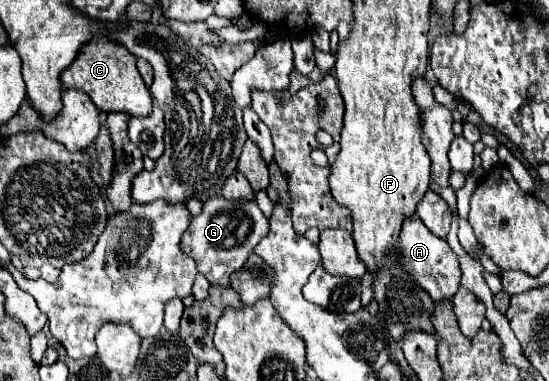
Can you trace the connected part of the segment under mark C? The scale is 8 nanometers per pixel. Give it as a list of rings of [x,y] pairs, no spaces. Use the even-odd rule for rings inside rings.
[[[95,34],[87,44],[83,44],[77,58],[59,78],[65,88],[87,92],[101,112],[127,112],[131,116],[147,116],[151,112],[151,94],[135,66],[135,56],[125,46],[107,40],[103,34]]]

